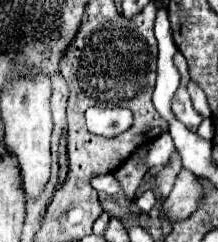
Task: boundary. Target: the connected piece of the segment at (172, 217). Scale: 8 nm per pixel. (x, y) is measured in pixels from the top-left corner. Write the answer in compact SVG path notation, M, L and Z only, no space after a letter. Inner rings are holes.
M181 170L171 194L163 204L169 224L193 214L193 210L197 210L199 196L201 196L201 186L197 184L197 176L193 176L187 170Z

